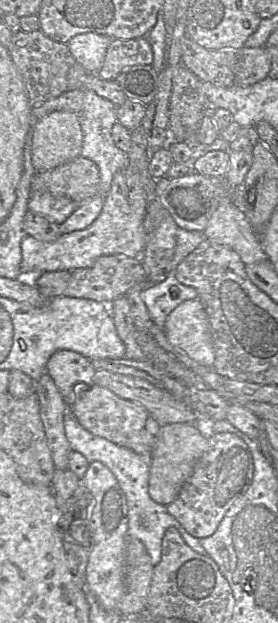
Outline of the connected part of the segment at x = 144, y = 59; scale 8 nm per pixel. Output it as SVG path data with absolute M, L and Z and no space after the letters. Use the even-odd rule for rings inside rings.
M147 36L112 39L98 75L105 80L115 80L123 69L135 65L152 65L153 59L152 46Z

